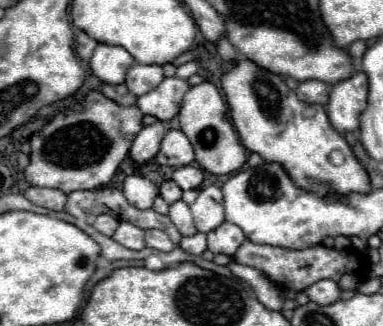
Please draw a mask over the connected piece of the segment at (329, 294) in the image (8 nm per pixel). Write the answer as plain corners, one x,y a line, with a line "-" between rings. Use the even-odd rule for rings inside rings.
323,279
323,281
313,283
305,293
317,305
331,305
331,303
339,301
339,297
341,297
339,285
335,281
331,281
331,279

